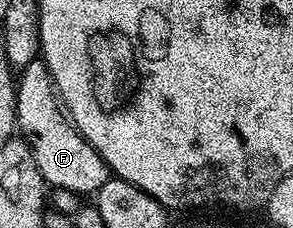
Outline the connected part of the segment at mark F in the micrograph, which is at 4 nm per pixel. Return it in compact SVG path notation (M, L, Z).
M36 57L21 69L17 75L16 85L18 95L16 96L16 112L18 113L18 130L21 137L26 139L27 144L32 148L32 156L36 156L36 168L40 168L40 176L46 181L47 187L54 190L67 190L76 196L82 194L97 195L99 188L111 178L106 161L84 140L84 136L70 121L65 109L60 105L60 99L54 88L54 81L48 72L46 63L41 57Z

